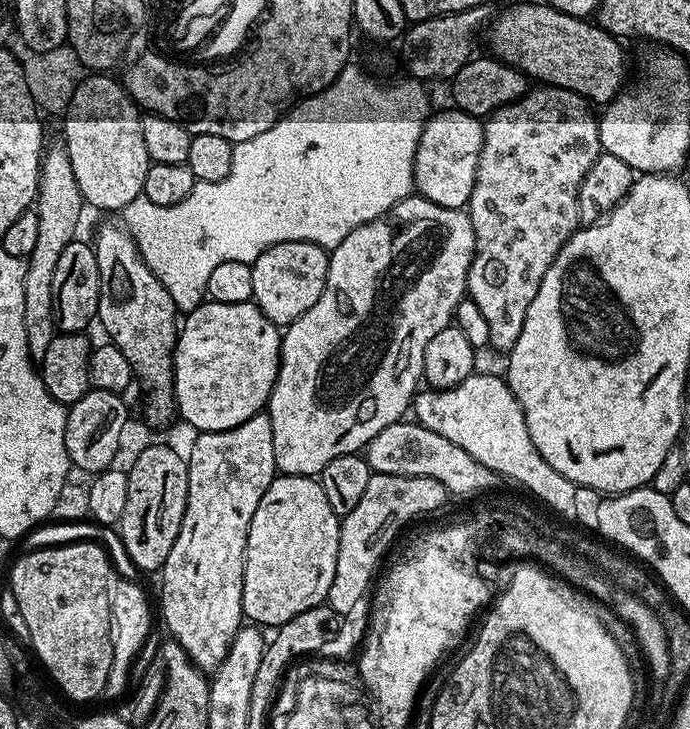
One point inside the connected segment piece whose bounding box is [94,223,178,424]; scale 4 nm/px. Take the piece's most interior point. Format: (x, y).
(138, 315)

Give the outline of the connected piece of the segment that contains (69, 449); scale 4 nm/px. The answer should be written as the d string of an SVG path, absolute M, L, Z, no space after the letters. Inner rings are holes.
M89 387L88 393L68 408L66 418L66 454L71 467L81 467L90 473L105 472L117 463L120 439L128 424L125 397L118 392Z

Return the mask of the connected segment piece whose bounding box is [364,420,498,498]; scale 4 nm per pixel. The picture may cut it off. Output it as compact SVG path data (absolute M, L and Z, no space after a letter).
M414 420L391 423L385 430L376 434L364 450L365 460L373 472L384 474L402 474L406 477L428 477L441 482L451 495L470 496L485 493L497 483L496 473L470 458L460 446L454 446L448 438L443 438L436 431L422 427Z

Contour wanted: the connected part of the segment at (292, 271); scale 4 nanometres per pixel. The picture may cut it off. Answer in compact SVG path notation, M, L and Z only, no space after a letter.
M282 242L267 248L252 266L254 274L254 294L252 300L260 307L262 314L270 318L277 326L292 324L318 298L322 298L322 290L326 286L329 253L317 244L310 242Z

